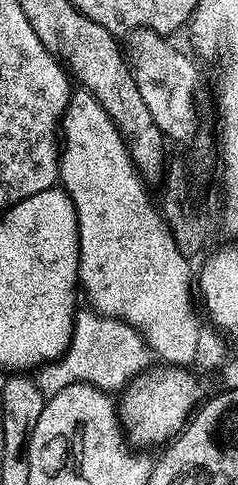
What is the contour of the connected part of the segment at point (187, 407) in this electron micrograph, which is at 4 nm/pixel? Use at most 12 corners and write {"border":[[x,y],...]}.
{"border":[[189,368],[135,377],[116,401],[138,447],[169,442],[200,401]]}

